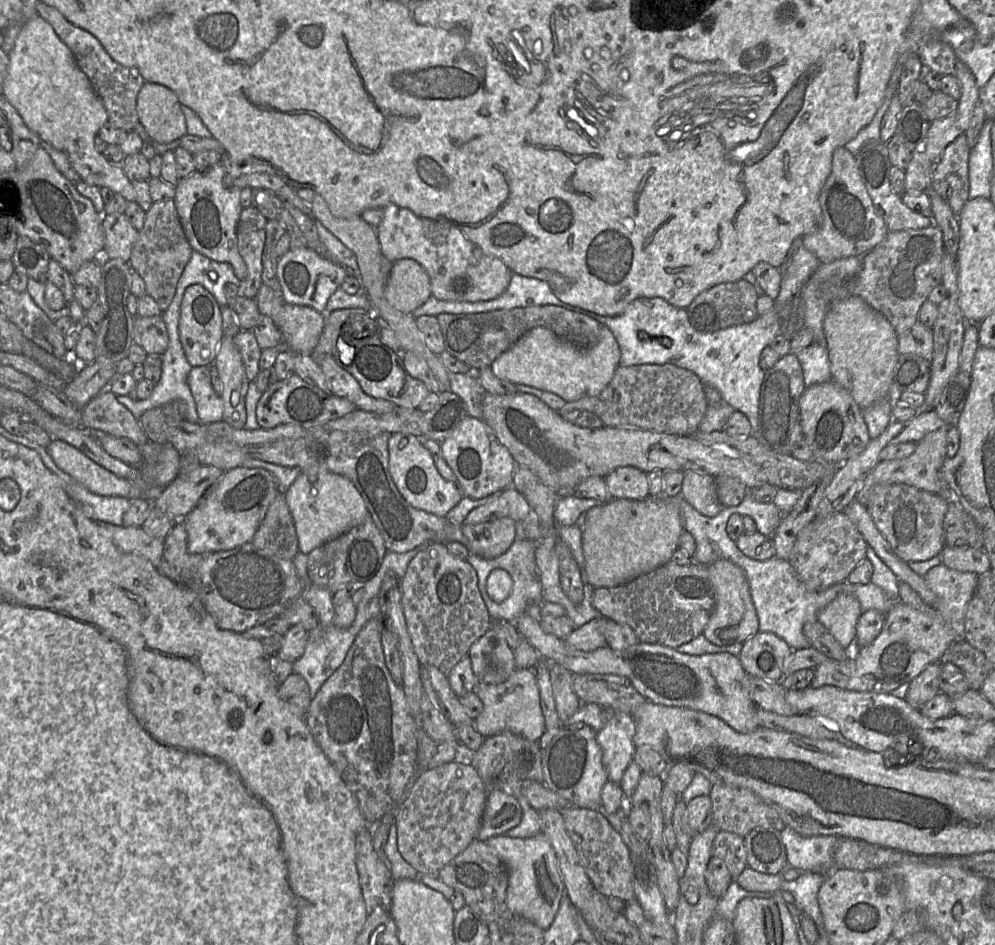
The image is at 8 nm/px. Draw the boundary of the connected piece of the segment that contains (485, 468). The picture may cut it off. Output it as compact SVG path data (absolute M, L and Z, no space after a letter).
M467 415L441 443L441 451L464 497L481 499L510 487L517 463L483 420Z

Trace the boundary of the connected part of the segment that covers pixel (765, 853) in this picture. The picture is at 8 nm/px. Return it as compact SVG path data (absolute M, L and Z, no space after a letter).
M756 827L745 837L747 867L764 874L776 875L788 866L786 848L780 831Z

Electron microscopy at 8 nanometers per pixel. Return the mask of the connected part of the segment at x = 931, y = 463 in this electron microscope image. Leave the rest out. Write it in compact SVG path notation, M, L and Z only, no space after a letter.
M946 425L940 429L928 433L919 443L916 450L903 459L879 461L861 483L855 500L863 505L867 505L871 490L880 484L907 484L918 489L939 494L940 490L946 486L941 476L941 468L947 456L947 431Z

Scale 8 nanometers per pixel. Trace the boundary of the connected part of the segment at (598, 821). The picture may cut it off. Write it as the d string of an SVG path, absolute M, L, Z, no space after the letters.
M567 807L560 812L580 864L596 891L606 898L618 898L625 903L636 900L631 877L630 851L620 834L598 810Z

